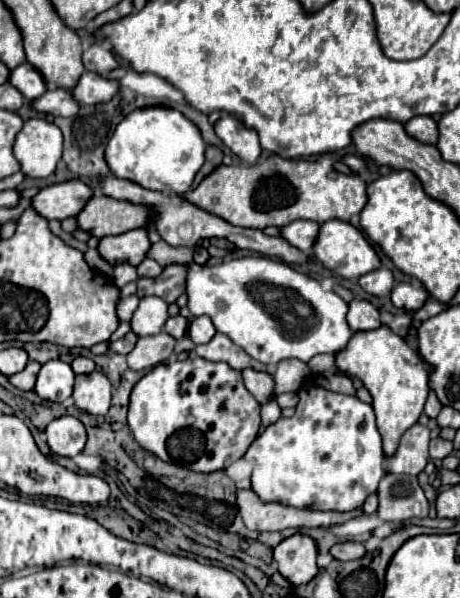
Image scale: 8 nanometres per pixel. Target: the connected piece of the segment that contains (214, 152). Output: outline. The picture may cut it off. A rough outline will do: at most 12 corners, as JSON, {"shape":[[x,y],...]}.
{"shape":[[215,145],[207,147],[205,162],[193,187],[209,175],[223,159],[223,151]]}

